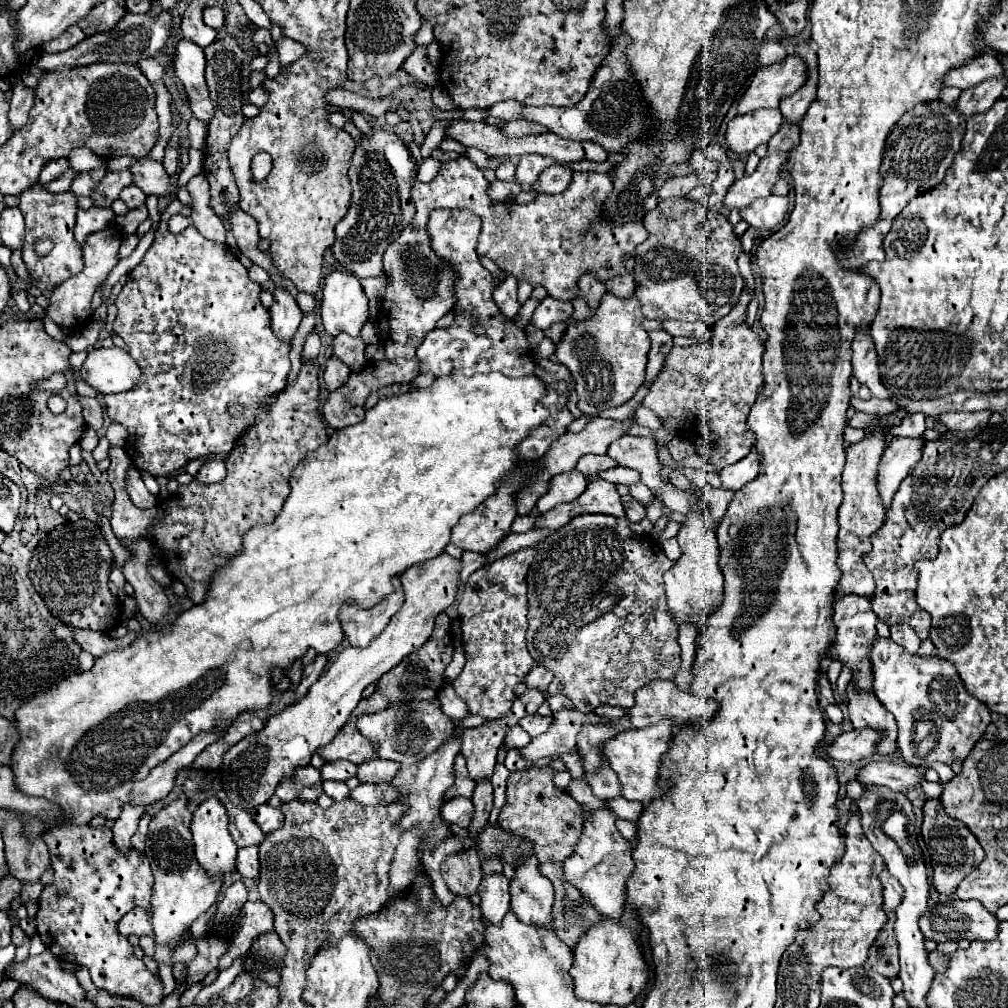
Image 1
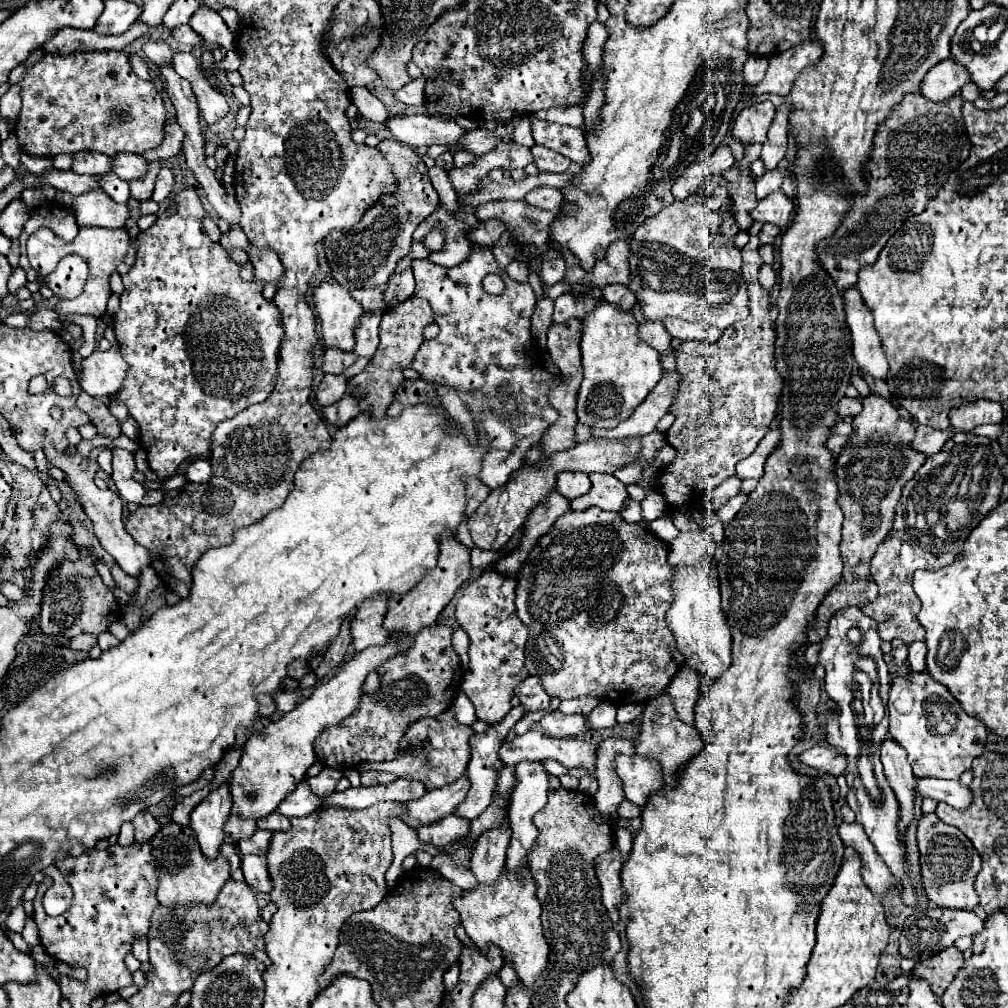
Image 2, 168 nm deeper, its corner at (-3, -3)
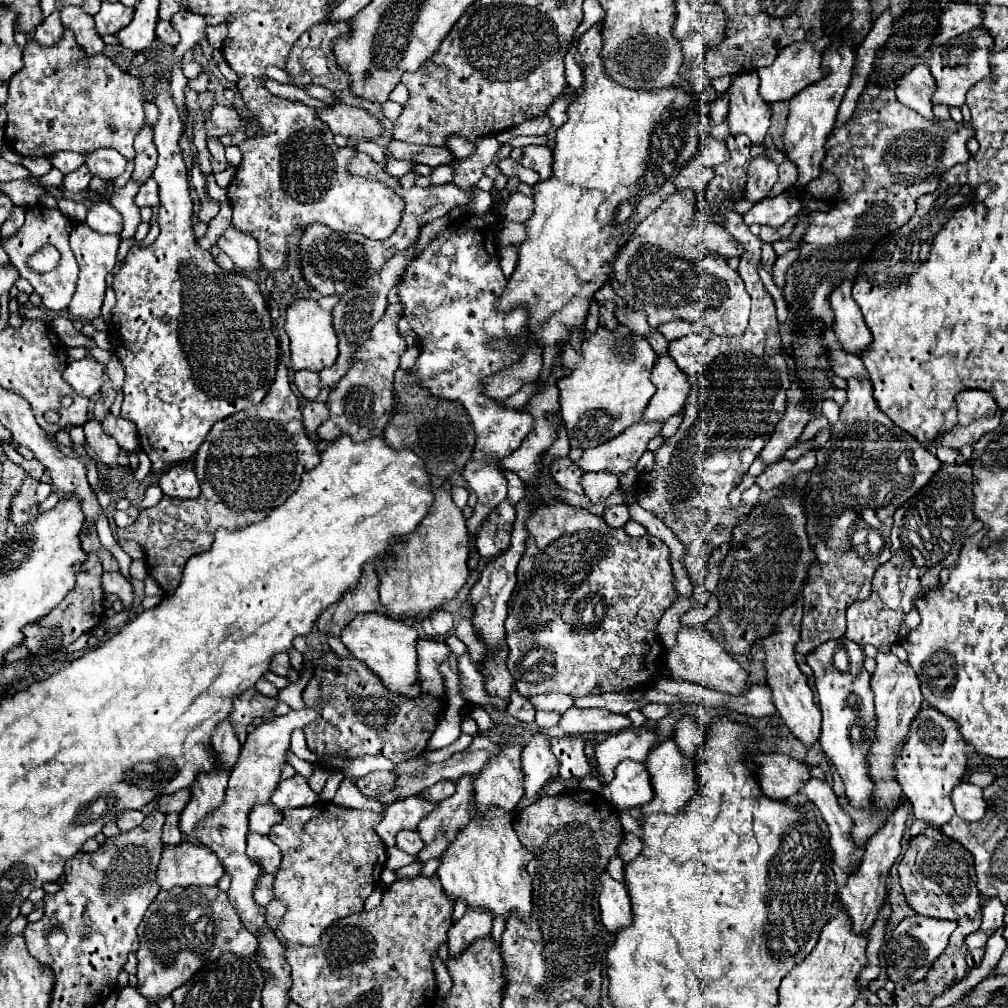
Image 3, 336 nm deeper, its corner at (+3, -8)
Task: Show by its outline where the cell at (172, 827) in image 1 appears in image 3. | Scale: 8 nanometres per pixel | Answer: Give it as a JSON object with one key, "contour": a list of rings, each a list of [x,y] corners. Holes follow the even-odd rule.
{"contour":[[[179,843],[179,845],[165,845],[163,857],[157,869],[157,883],[161,889],[169,891],[173,887],[203,887],[203,885],[217,885],[223,875],[223,865],[219,857],[205,847],[201,853],[199,845],[193,843]]]}

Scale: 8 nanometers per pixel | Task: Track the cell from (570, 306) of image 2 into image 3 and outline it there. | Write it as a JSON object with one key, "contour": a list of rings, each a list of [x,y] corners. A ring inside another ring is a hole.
{"contour":[[[591,301],[591,307],[589,307],[587,319],[585,319],[585,329],[593,333],[597,327],[599,327],[599,303]]]}

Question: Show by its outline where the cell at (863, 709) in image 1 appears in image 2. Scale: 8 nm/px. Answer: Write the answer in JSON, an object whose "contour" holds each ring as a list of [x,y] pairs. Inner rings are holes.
{"contour":[[[887,738],[881,744],[881,762],[885,768],[885,778],[889,786],[893,788],[899,808],[901,808],[901,818],[899,818],[899,834],[901,838],[907,832],[909,822],[913,820],[913,800],[915,800],[915,790],[913,790],[913,772],[907,762],[907,754],[897,742]]]}

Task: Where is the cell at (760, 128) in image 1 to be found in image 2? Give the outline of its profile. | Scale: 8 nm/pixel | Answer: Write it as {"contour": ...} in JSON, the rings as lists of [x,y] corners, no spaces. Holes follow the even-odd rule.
{"contour":[[[761,102],[741,110],[733,124],[733,136],[743,144],[763,144],[767,138],[767,130],[775,118],[775,108],[771,102]]]}

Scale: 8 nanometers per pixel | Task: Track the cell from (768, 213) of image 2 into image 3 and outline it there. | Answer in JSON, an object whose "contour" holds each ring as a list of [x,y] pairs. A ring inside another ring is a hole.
{"contour":[[[781,193],[777,197],[767,197],[767,199],[755,203],[743,215],[743,221],[747,225],[759,223],[759,225],[769,225],[773,229],[779,229],[791,217],[795,217],[799,213],[801,213],[801,201],[797,197],[791,197],[789,193]]]}

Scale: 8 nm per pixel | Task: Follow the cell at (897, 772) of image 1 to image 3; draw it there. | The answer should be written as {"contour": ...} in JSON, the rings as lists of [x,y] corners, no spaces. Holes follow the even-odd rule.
{"contour":[[[961,781],[951,791],[951,801],[955,807],[955,813],[965,821],[979,821],[985,815],[985,799],[983,791],[977,785]]]}

